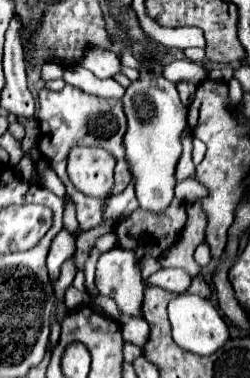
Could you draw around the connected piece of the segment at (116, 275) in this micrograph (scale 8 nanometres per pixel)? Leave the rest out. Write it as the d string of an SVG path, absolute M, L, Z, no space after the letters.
M116 246L98 258L96 288L102 296L116 300L122 314L142 316L140 308L146 286L132 250L122 250Z

